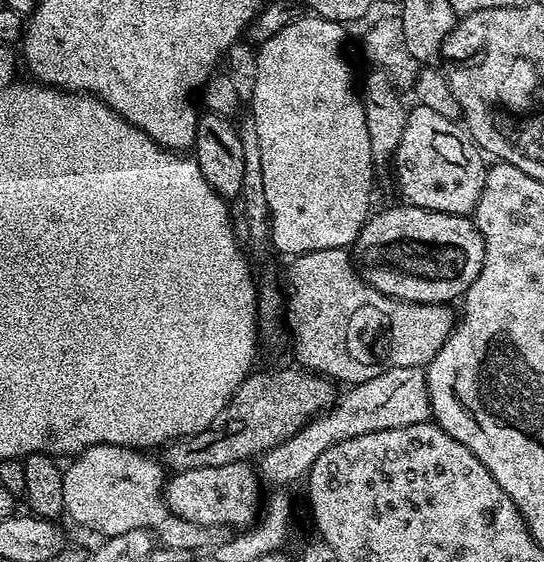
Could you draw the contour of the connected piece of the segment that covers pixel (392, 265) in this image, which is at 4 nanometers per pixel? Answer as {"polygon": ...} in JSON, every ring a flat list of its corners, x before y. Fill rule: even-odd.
{"polygon":[[404,206,405,208,385,208,382,212,374,211,372,215,366,219,361,233,358,234,357,240,351,245,351,256,355,261,355,267,358,274,364,278,375,290,379,290,379,294,390,296,396,300,406,300,412,304,444,304,448,305,449,300,464,297,465,291,471,286,471,282,475,282,475,278,479,278,479,270,483,270,483,262,485,261,485,243,479,234,476,223,469,216,456,216,455,214,443,214,442,212,432,212,426,208,414,208,412,206]]}

